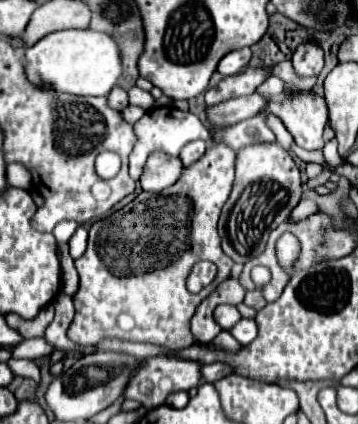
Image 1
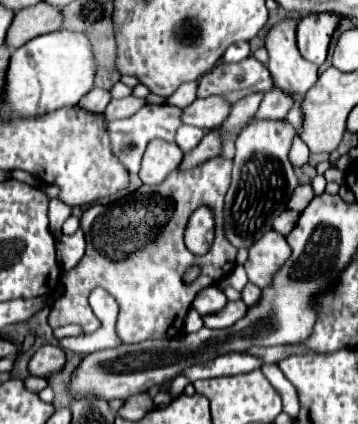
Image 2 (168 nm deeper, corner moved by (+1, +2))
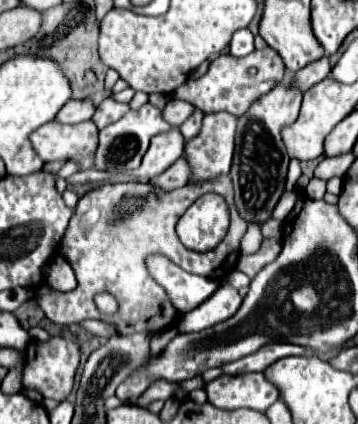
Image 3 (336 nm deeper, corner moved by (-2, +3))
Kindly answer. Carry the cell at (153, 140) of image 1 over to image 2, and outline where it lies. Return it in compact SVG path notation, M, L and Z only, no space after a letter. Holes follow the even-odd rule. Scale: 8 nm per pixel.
M145 104L143 108L139 108L133 116L125 118L125 120L113 120L107 124L109 128L109 138L111 138L111 148L113 148L113 156L117 156L121 160L121 164L131 172L137 174L139 166L141 166L141 158L143 152L149 144L149 140L153 138L161 138L161 140L175 140L175 132L181 126L181 108L169 106L169 104Z

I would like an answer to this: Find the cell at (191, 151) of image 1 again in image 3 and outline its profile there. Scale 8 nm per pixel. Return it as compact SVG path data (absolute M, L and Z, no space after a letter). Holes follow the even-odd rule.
M196 109L196 115L192 115L192 119L184 121L184 123L180 125L180 133L184 135L184 139L186 139L186 141L194 139L194 137L200 133L200 127L202 127L202 117L204 117L204 113L202 113L200 109Z

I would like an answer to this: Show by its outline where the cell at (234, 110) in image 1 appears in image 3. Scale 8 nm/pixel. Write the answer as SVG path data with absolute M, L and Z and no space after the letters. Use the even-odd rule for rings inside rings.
M170 99L168 105L164 107L164 119L168 119L168 123L172 123L174 127L180 127L194 111L196 111L196 107L192 103L186 103L180 99Z

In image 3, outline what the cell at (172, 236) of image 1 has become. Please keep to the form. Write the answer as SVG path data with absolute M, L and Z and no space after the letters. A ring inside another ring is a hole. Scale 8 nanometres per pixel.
M218 175L210 181L190 183L182 189L172 191L164 191L152 183L140 181L102 185L100 189L86 193L78 201L78 207L62 239L62 245L68 247L68 263L76 273L78 287L70 293L54 291L48 285L40 287L40 307L44 309L46 317L56 325L72 325L80 323L82 319L100 319L114 325L120 335L134 335L142 331L160 333L177 320L178 311L170 303L166 291L154 279L150 279L146 257L158 253L168 257L172 263L188 273L196 273L213 280L224 279L236 269L240 241L246 233L246 227L248 223L240 219L234 207L230 175ZM210 191L226 199L230 209L230 229L226 239L220 241L218 247L208 253L196 253L180 243L176 235L176 223L184 215L186 207L190 207L200 195ZM100 291L108 291L116 299L120 299L120 311L116 315L106 317L96 309L94 295Z

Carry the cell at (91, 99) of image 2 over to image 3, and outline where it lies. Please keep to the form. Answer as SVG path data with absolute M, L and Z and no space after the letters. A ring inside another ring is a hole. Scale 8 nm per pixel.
M70 99L60 109L56 119L60 123L82 123L82 121L92 119L94 111L96 111L96 107L94 107L94 103L90 99Z

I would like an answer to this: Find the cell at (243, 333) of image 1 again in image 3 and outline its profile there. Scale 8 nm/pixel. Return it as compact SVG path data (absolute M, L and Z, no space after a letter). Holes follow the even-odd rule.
M220 283L218 291L210 299L206 299L190 313L182 315L182 321L178 323L178 331L192 333L222 323L240 309L240 303L242 303L240 293L234 287L228 287L228 283Z

